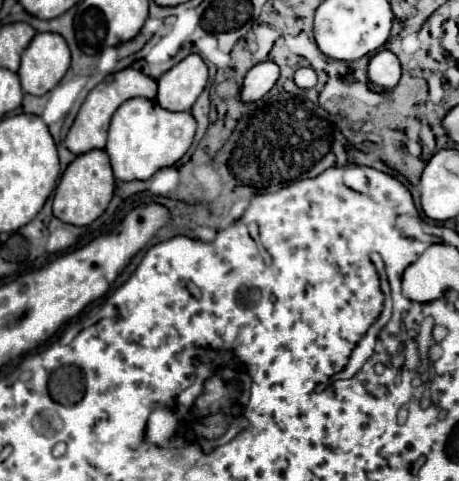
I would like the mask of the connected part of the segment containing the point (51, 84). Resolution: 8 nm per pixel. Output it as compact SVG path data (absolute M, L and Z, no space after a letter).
M35 34L31 46L23 52L19 80L27 94L43 96L53 90L69 70L71 54L67 42L59 34Z

